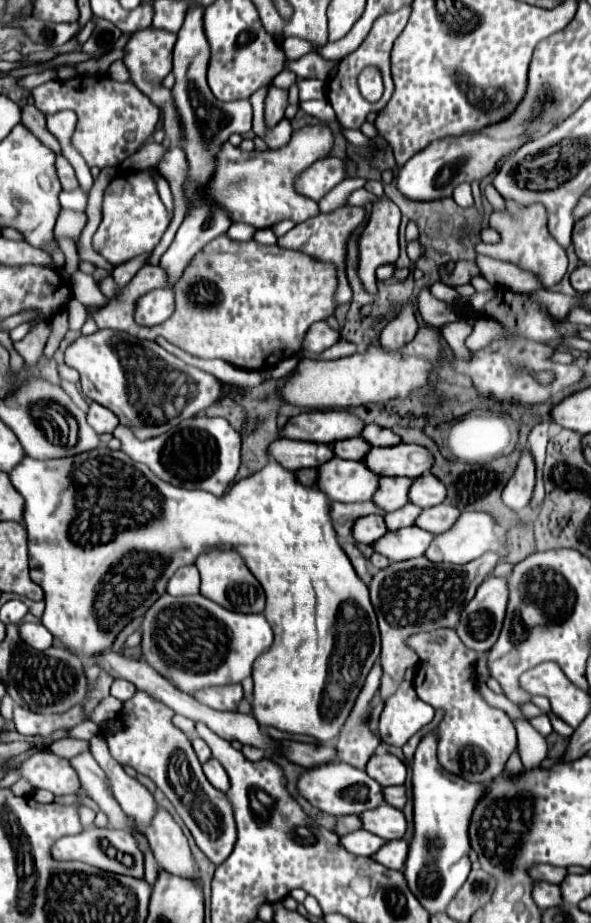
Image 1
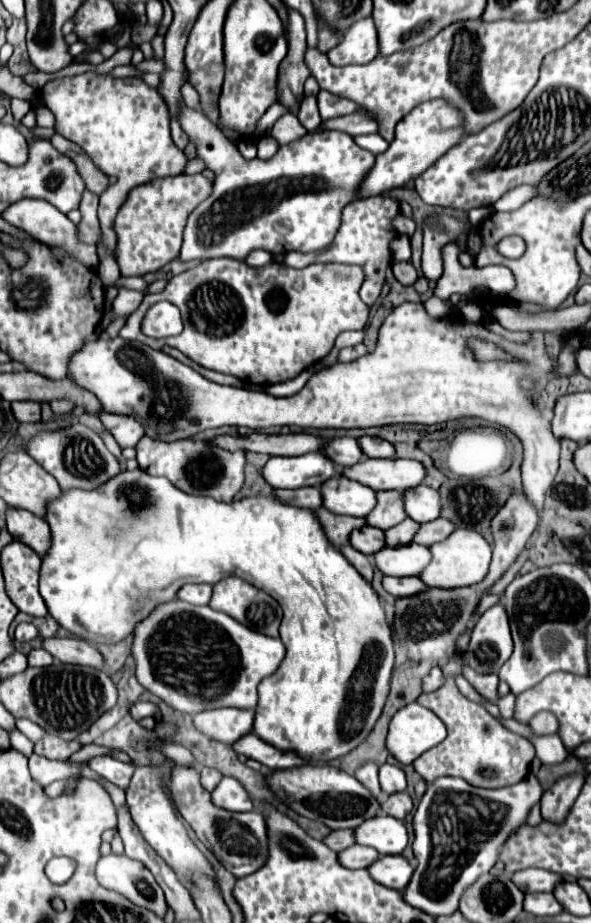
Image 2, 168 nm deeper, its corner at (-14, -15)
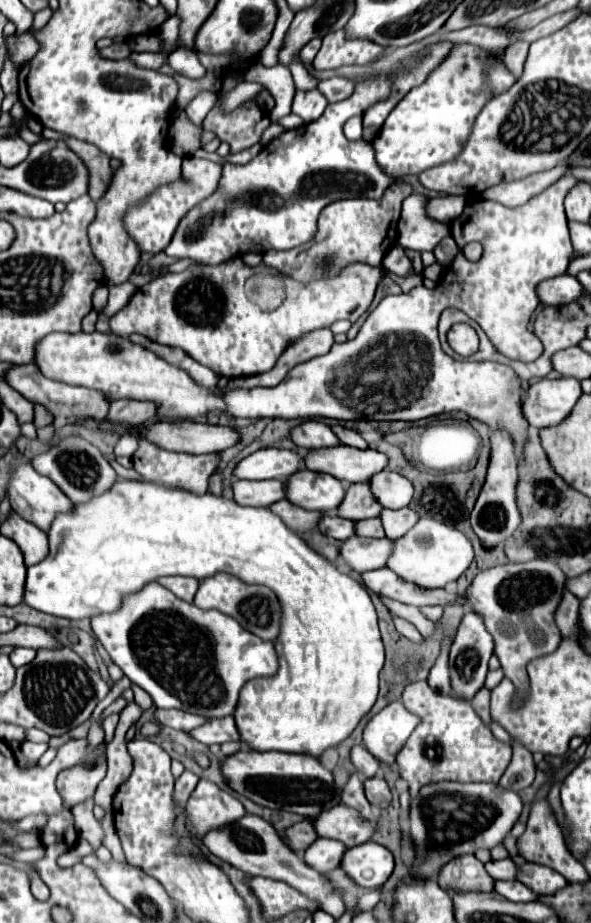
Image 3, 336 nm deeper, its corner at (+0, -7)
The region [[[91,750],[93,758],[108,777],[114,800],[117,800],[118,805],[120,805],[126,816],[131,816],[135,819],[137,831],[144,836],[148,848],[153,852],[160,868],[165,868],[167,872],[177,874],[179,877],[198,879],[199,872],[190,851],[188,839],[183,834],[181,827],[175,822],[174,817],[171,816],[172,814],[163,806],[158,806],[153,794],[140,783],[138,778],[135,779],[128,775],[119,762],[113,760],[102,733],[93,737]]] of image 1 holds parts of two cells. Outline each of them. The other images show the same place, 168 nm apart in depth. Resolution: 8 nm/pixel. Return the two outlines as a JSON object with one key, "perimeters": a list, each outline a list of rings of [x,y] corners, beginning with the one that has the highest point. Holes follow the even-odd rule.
{"perimeters":[[[[102,733],[93,737],[91,750],[93,758],[108,777],[114,800],[117,800],[126,816],[135,819],[137,831],[144,830],[149,826],[158,806],[153,794],[138,778],[128,775],[119,762],[113,760]]],[[[157,806],[149,826],[140,832],[160,868],[179,877],[198,879],[199,872],[188,839],[171,815],[163,806]]]]}

